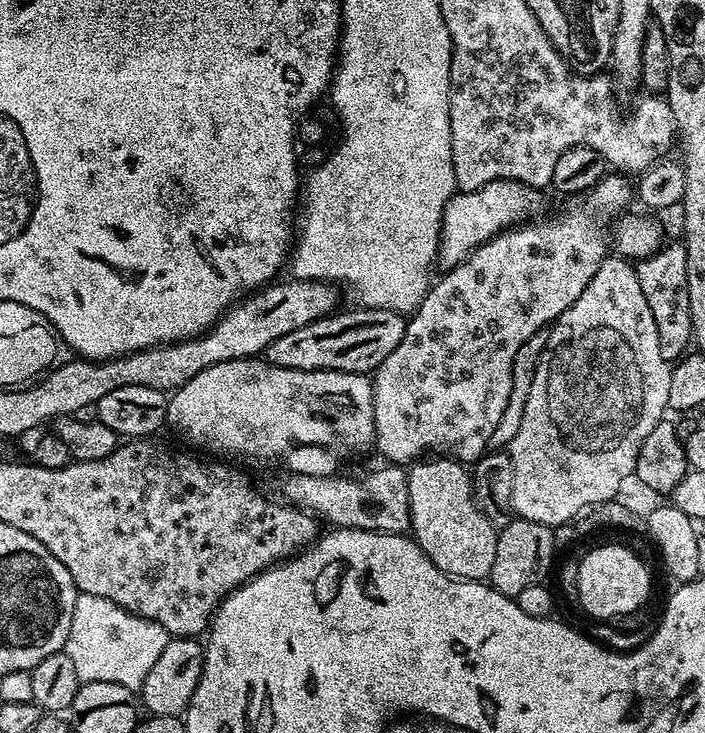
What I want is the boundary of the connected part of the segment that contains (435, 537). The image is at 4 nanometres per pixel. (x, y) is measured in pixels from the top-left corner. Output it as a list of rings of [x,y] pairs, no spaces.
[[[424,458],[407,469],[410,514],[412,515],[411,535],[420,549],[448,576],[458,580],[484,582],[492,575],[494,550],[496,549],[497,525],[488,521],[472,495],[472,476],[463,463],[451,458]]]

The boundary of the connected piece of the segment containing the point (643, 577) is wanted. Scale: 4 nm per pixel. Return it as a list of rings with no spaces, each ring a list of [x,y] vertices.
[[[600,544],[579,557],[578,604],[596,622],[612,622],[615,616],[628,616],[648,600],[652,592],[652,576],[644,560],[624,544]]]

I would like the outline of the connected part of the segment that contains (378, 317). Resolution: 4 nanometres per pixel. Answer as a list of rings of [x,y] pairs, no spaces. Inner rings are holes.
[[[355,307],[354,312],[337,311],[330,316],[323,316],[321,320],[310,322],[298,330],[290,330],[290,334],[282,334],[282,338],[274,338],[270,346],[264,349],[262,356],[267,363],[275,368],[289,368],[303,372],[358,372],[361,374],[375,373],[386,358],[390,358],[394,346],[402,342],[404,337],[405,317],[394,310],[385,308]]]

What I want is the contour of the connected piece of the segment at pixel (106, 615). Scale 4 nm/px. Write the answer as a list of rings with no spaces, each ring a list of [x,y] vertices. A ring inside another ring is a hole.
[[[80,594],[76,597],[66,651],[81,682],[118,682],[118,686],[140,690],[169,639],[169,632],[156,622],[119,608],[106,598]]]

